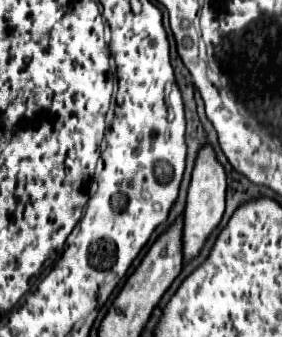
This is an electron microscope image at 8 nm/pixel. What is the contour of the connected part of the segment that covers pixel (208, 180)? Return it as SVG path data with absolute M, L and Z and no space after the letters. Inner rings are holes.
M202 145L202 149L196 155L190 187L188 187L188 201L184 211L184 263L188 263L192 257L196 257L208 239L208 235L214 231L214 227L220 223L224 215L224 193L226 193L226 181L224 181L224 167L218 163L216 153L212 145Z

